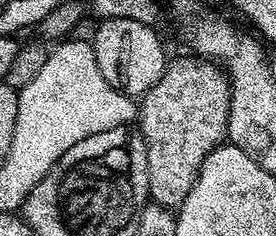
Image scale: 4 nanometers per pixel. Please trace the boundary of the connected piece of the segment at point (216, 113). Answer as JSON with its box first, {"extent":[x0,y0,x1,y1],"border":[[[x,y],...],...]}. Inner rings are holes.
{"extent":[139,58,231,209],"border":[[[192,58],[174,63],[172,60],[139,103],[139,130],[147,149],[149,199],[170,209],[180,208],[199,177],[203,161],[226,142],[229,133],[231,80],[216,62]]]}

